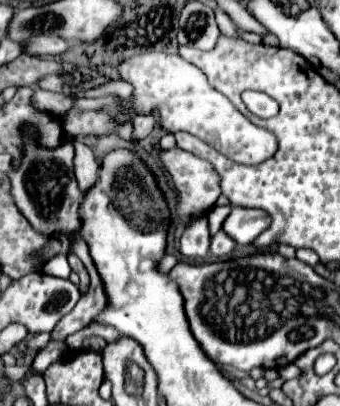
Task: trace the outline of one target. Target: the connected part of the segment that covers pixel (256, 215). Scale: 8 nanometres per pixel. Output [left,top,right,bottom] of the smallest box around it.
[223,206,269,244]

